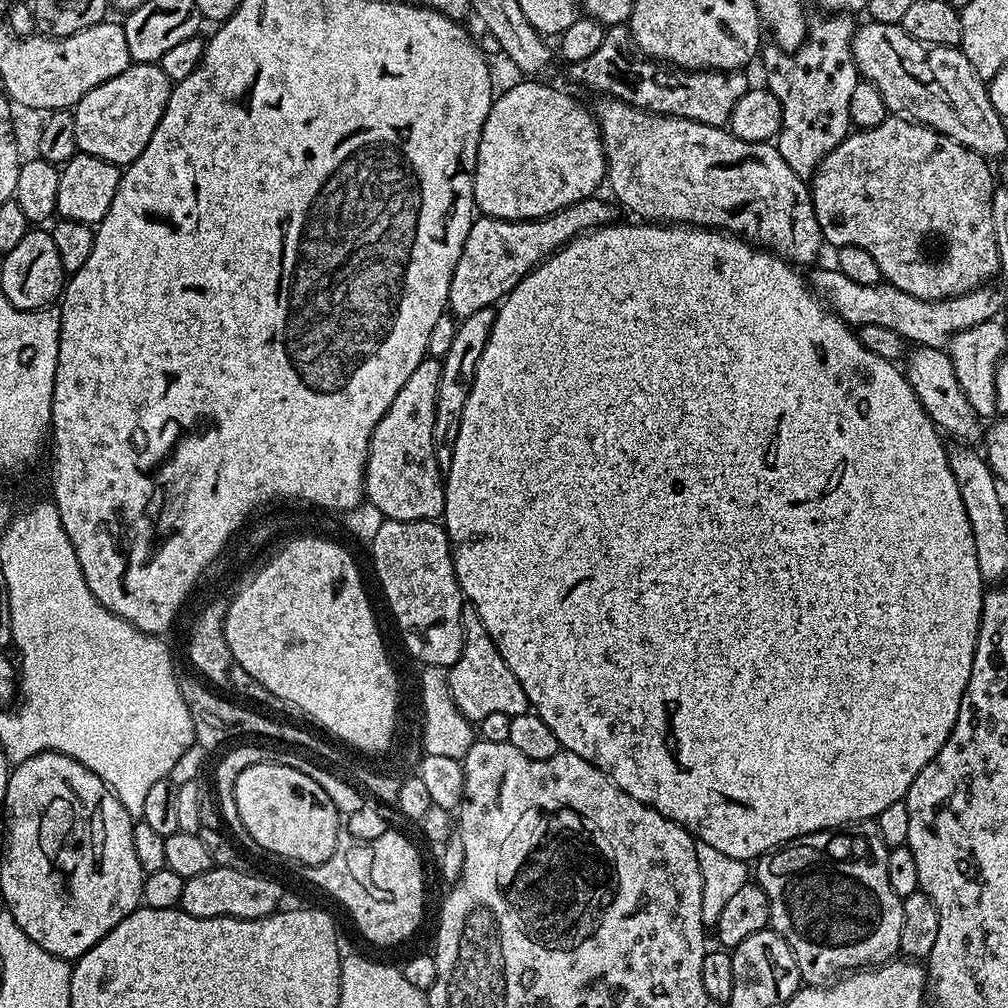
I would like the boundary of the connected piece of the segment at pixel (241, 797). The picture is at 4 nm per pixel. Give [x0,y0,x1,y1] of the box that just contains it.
[234,764,342,866]

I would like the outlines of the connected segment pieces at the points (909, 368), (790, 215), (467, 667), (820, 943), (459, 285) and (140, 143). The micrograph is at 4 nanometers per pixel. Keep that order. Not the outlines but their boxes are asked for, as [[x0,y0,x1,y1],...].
[[902,347,982,446],[594,96,825,266],[447,603,529,722],[754,819,904,986],[447,195,618,318],[72,62,173,166]]

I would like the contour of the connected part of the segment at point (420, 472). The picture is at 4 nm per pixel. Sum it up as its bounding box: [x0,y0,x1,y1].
[364,358,445,521]

